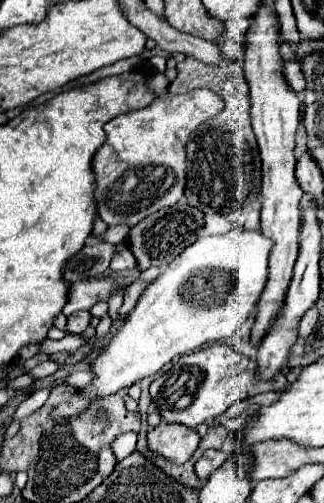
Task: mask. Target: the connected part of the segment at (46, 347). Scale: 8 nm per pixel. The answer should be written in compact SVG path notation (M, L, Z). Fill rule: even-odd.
M66 335L60 340L52 340L46 338L40 346L40 352L48 354L50 351L54 353L62 351L74 351L84 345L84 338L79 335Z

